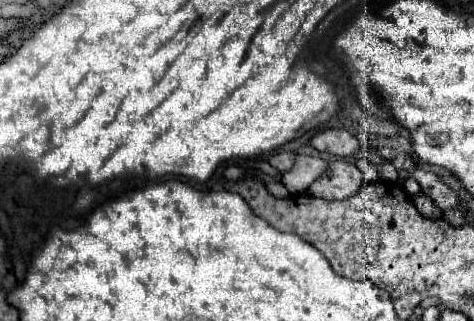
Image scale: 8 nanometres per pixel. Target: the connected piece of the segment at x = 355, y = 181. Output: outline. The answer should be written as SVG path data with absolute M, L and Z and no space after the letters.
M334 160L328 164L328 174L318 178L312 186L310 192L316 198L326 198L326 200L344 200L356 194L364 182L376 182L380 176L380 168L374 166L370 170L370 176L360 172L356 164L348 160Z

